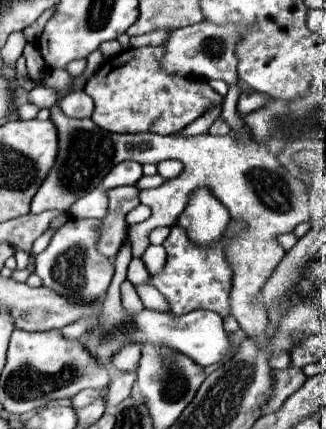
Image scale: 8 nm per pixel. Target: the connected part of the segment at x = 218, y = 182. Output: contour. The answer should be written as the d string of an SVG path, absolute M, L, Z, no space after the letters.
M58 102L50 109L50 120L58 130L58 156L38 188L32 200L32 214L44 210L68 210L76 200L94 190L102 178L120 162L134 160L138 164L158 164L168 158L176 158L184 164L178 178L166 180L158 190L142 190L140 202L150 206L152 216L128 228L128 238L132 242L132 254L142 256L148 248L148 234L158 226L172 226L188 202L188 194L198 186L208 186L212 194L228 208L230 216L244 220L248 230L238 234L224 250L226 258L234 268L234 288L232 288L232 316L238 320L240 328L258 344L266 348L270 344L266 336L268 316L266 310L256 306L256 294L262 290L264 282L270 278L272 270L284 258L284 250L276 242L280 234L294 232L300 222L310 220L310 186L288 174L288 170L278 162L278 156L268 152L264 142L252 138L252 130L244 126L236 136L160 136L160 134L112 134L98 128L92 120L68 118L60 112Z

